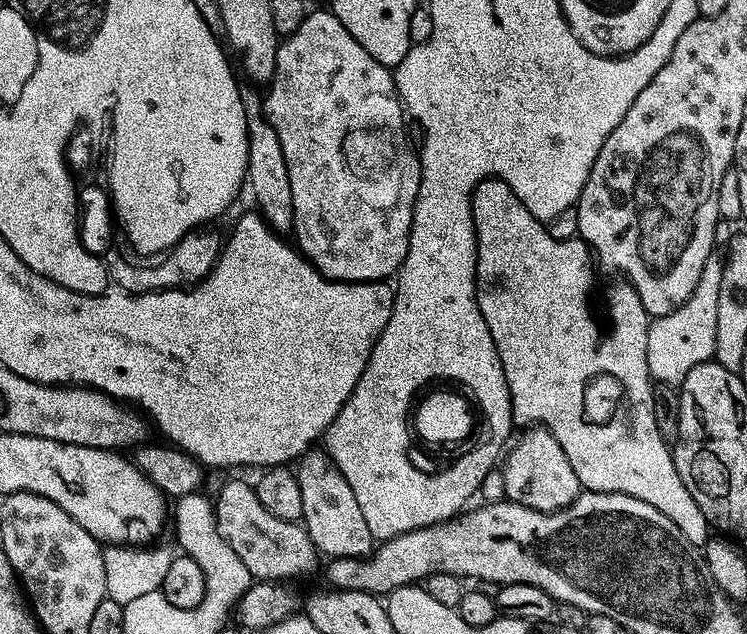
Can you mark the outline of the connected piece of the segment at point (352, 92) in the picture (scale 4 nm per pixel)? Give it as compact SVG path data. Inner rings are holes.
M313 11L294 35L281 43L270 91L266 115L276 128L290 170L299 251L323 276L342 284L371 284L395 277L410 250L422 170L417 149L408 141L410 120L396 92L393 73L374 62L331 11ZM296 108L300 108L300 132L292 132L288 126Z

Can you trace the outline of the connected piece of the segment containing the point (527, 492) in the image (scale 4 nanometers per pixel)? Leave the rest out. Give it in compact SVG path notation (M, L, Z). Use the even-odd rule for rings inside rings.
M532 426L525 432L528 433L521 438L520 445L512 453L510 453L511 451L507 453L508 461L506 461L507 456L503 461L503 495L514 504L521 504L539 512L561 512L563 508L569 508L582 495L582 489L578 474L574 474L574 466L570 466L570 458L566 458L566 450L562 450L562 446L558 446L558 438L554 438L554 434L550 434L547 428Z

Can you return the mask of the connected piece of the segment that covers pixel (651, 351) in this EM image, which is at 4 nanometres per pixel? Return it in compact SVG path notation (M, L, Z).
M714 254L702 270L702 278L694 294L672 314L655 317L648 326L648 365L653 381L683 385L684 379L698 366L715 361L718 344L718 301L722 294L722 274L726 260Z

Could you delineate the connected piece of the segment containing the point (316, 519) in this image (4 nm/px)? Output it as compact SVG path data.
M309 450L305 456L300 457L295 475L302 492L302 524L308 529L317 552L333 552L331 555L336 558L371 556L374 551L374 537L370 526L366 526L362 506L358 506L358 498L354 498L350 482L346 482L346 478L340 473L340 467L332 461L327 451Z

